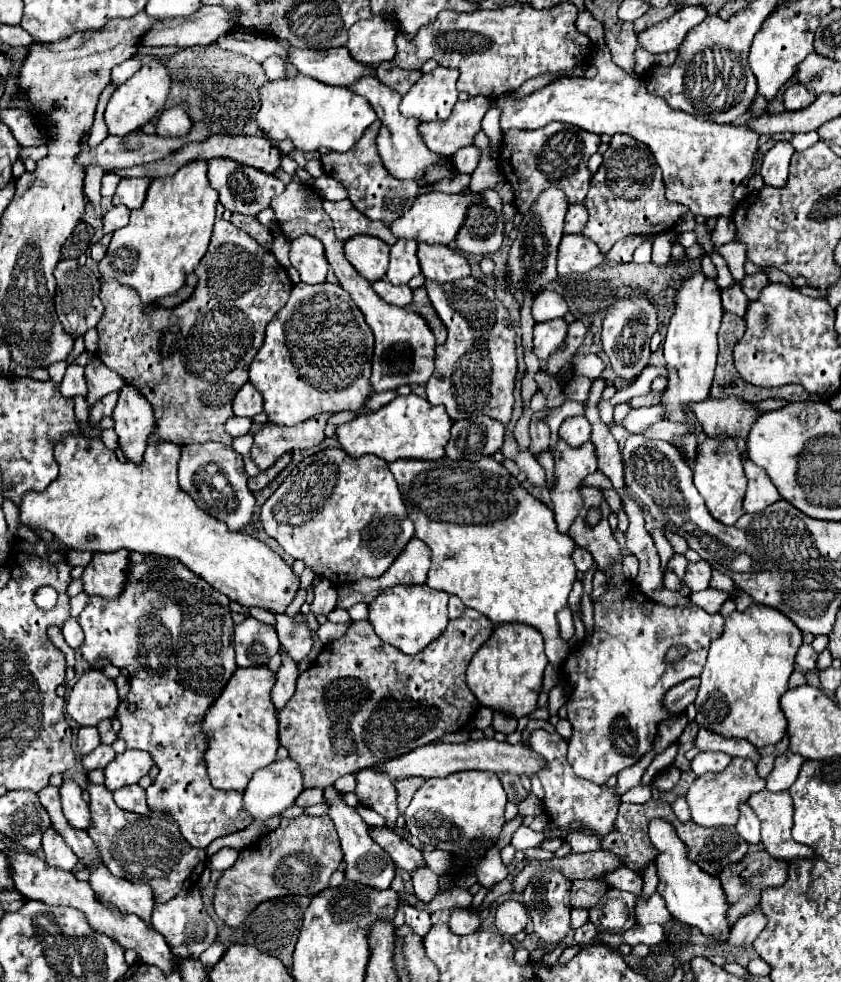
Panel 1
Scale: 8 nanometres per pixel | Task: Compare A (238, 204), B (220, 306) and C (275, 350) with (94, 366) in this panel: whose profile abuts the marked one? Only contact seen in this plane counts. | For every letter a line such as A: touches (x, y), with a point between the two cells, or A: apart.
A: apart
B: touches (109, 367)
C: apart

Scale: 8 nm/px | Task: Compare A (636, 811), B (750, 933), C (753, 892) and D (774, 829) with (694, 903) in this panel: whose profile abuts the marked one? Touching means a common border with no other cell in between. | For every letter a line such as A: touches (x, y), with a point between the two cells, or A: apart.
A: touches (650, 841)
B: touches (728, 935)
C: touches (726, 901)
D: apart

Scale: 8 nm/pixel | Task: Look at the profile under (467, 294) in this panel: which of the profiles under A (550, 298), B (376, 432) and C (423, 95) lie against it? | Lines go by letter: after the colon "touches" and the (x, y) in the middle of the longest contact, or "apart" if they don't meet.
A: apart
B: touches (438, 405)
C: apart

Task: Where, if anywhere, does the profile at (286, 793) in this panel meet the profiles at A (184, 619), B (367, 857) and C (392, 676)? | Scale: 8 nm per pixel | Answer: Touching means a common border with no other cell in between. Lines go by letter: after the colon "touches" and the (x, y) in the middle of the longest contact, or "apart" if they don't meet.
A: touches (244, 809)
B: apart
C: touches (299, 770)

